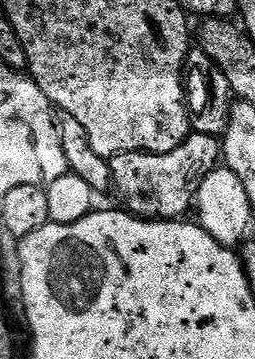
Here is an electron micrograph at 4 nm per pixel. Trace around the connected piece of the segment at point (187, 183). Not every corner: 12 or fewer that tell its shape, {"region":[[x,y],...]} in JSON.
{"region":[[219,138],[110,158],[136,218],[179,220],[221,162]]}

